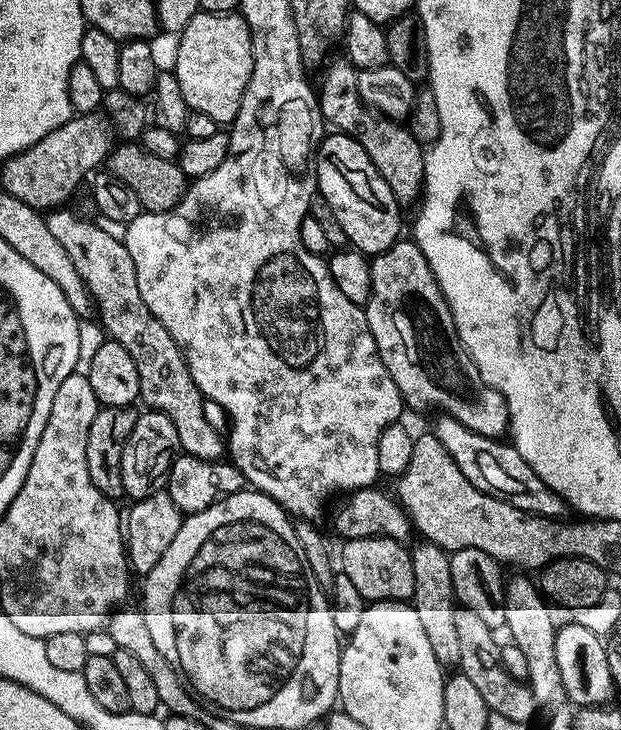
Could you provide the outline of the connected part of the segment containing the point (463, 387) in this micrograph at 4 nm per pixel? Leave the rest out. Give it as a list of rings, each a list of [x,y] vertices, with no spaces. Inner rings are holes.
[[[397,240],[386,251],[371,257],[370,265],[372,293],[364,308],[364,317],[368,319],[370,334],[376,343],[376,353],[386,366],[394,386],[398,386],[405,405],[411,409],[425,404],[428,408],[437,408],[437,413],[457,420],[462,426],[466,426],[466,430],[474,430],[474,434],[503,437],[508,423],[508,407],[504,404],[504,397],[496,389],[480,383],[467,355],[460,347],[459,340],[456,339],[456,328],[452,325],[452,315],[442,290],[415,240]]]

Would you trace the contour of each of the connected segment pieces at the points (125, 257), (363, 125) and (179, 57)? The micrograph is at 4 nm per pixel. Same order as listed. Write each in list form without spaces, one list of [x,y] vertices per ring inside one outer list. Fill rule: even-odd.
[[[68,210],[47,213],[50,234],[54,234],[54,238],[58,238],[59,244],[66,249],[66,254],[70,254],[70,262],[74,262],[74,270],[78,270],[82,282],[88,287],[98,316],[100,312],[98,320],[103,331],[117,340],[128,351],[130,358],[134,358],[134,366],[138,370],[139,399],[145,400],[151,411],[166,414],[166,418],[174,422],[174,430],[178,430],[178,445],[187,455],[203,460],[221,459],[226,452],[225,437],[212,429],[203,416],[204,400],[190,378],[179,346],[174,338],[170,338],[166,326],[162,326],[162,322],[146,310],[138,294],[134,264],[123,239],[106,234],[99,223],[75,220],[64,211]]]
[[[339,58],[324,72],[324,77],[318,84],[318,112],[335,131],[345,132],[362,150],[366,150],[366,158],[374,162],[374,170],[386,178],[386,186],[399,200],[401,205],[408,206],[421,195],[424,187],[424,153],[421,144],[414,138],[403,123],[381,116],[369,105],[363,103],[356,85],[357,69],[348,63],[347,59]]]
[[[197,12],[194,18],[178,33],[176,44],[176,65],[174,71],[178,78],[178,90],[182,90],[182,98],[186,98],[189,109],[214,118],[218,126],[231,125],[238,114],[238,106],[242,102],[242,94],[250,82],[252,73],[252,35],[246,26],[244,17],[236,12]]]

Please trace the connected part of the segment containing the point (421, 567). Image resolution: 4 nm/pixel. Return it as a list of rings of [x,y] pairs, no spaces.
[[[419,542],[411,545],[410,557],[414,572],[414,588],[410,606],[414,614],[418,614],[418,622],[426,639],[430,641],[430,650],[434,650],[434,658],[445,669],[452,670],[459,665],[462,650],[458,647],[458,633],[454,630],[454,593],[450,578],[449,553],[431,542]]]

